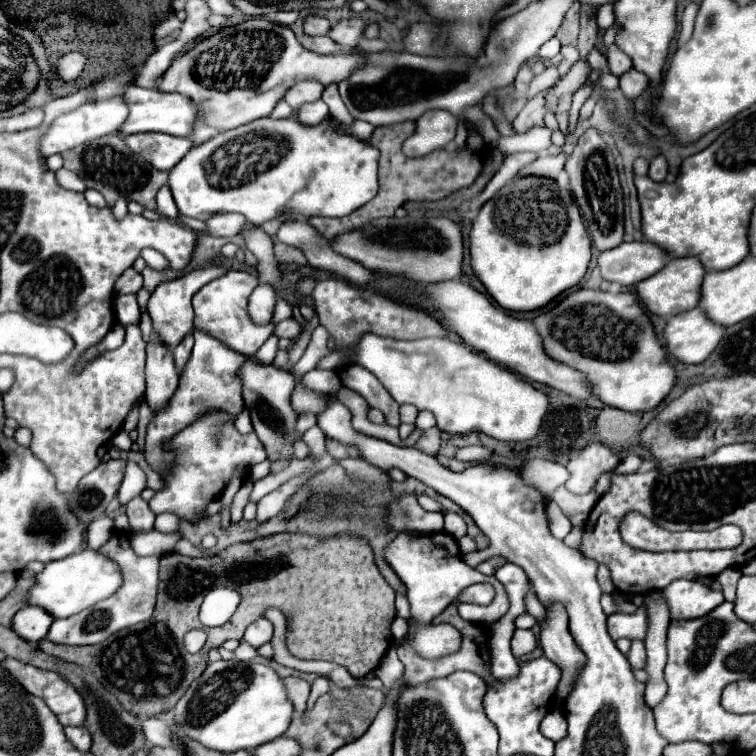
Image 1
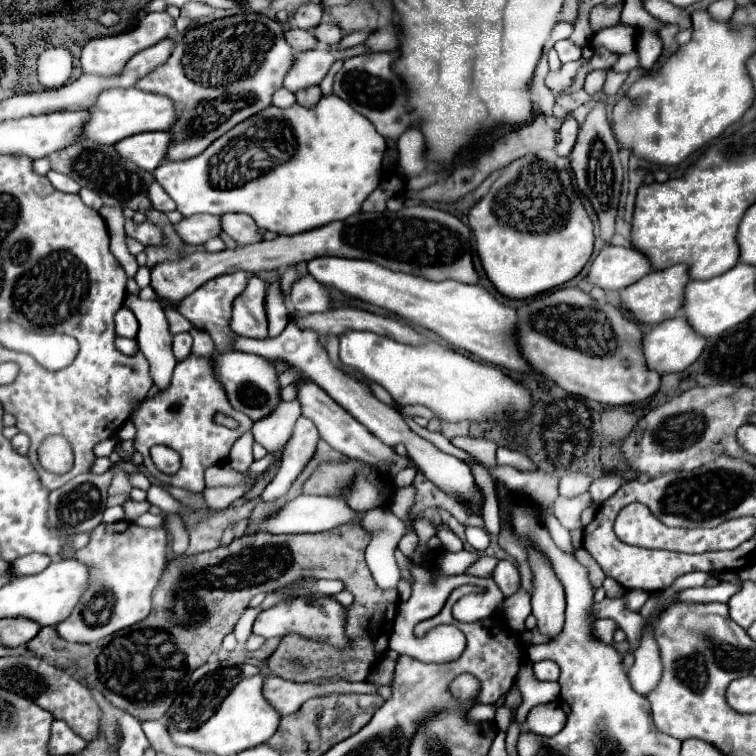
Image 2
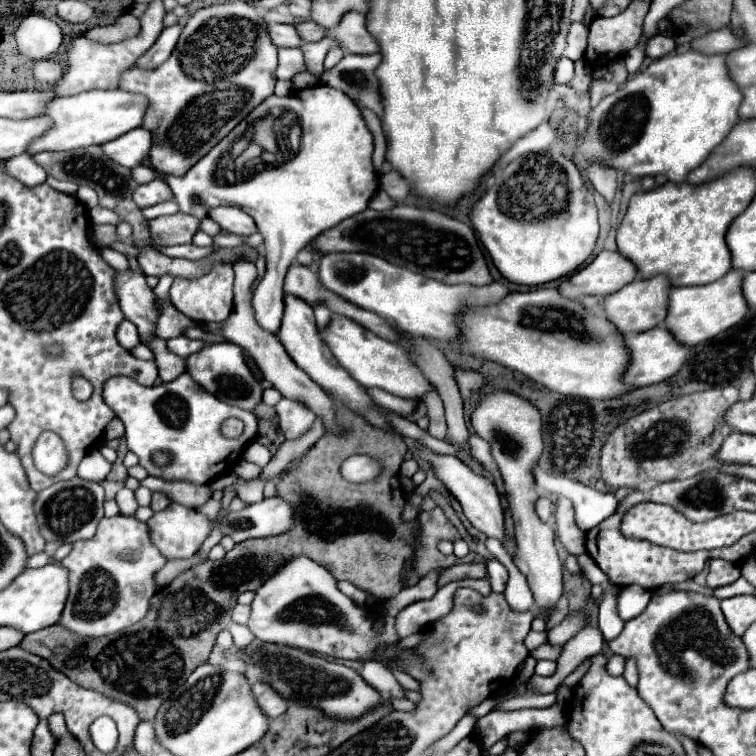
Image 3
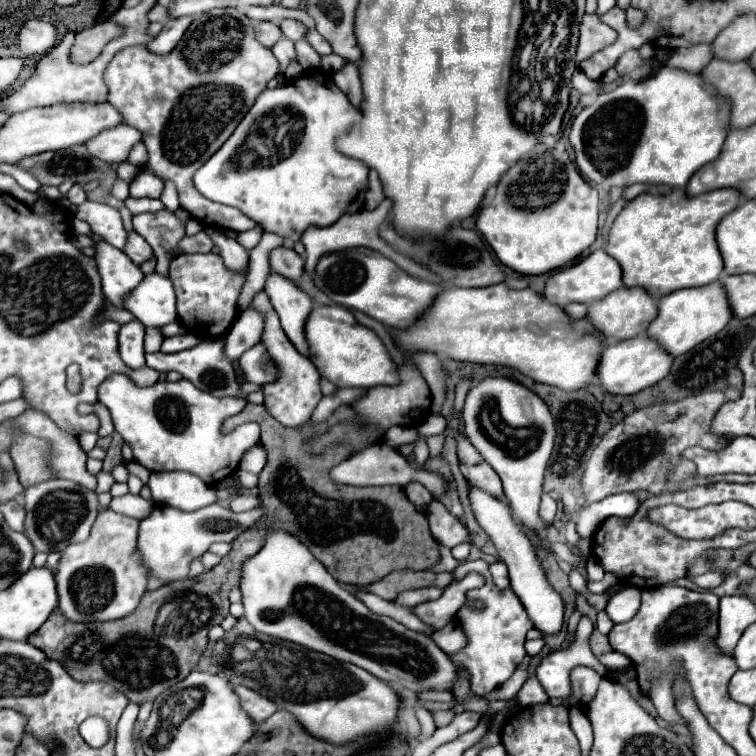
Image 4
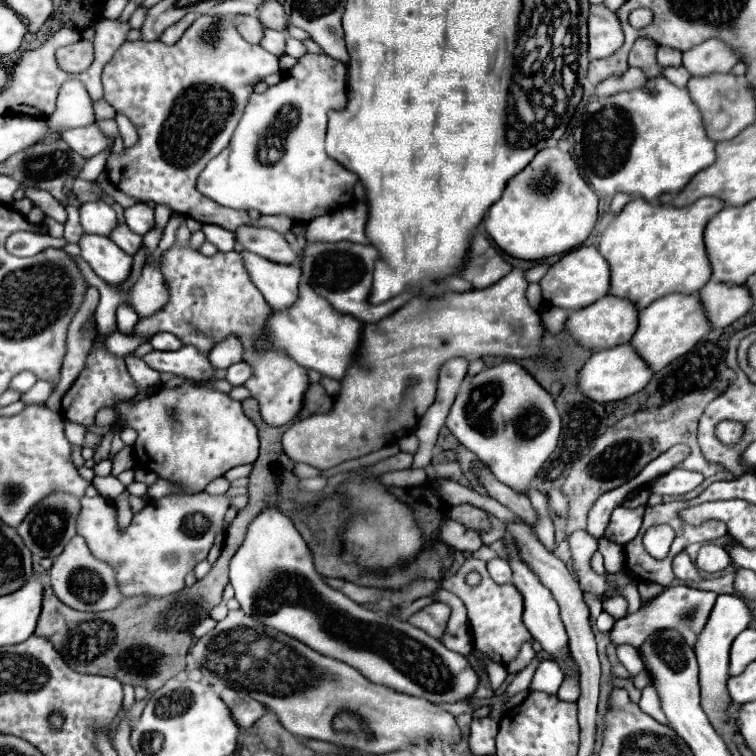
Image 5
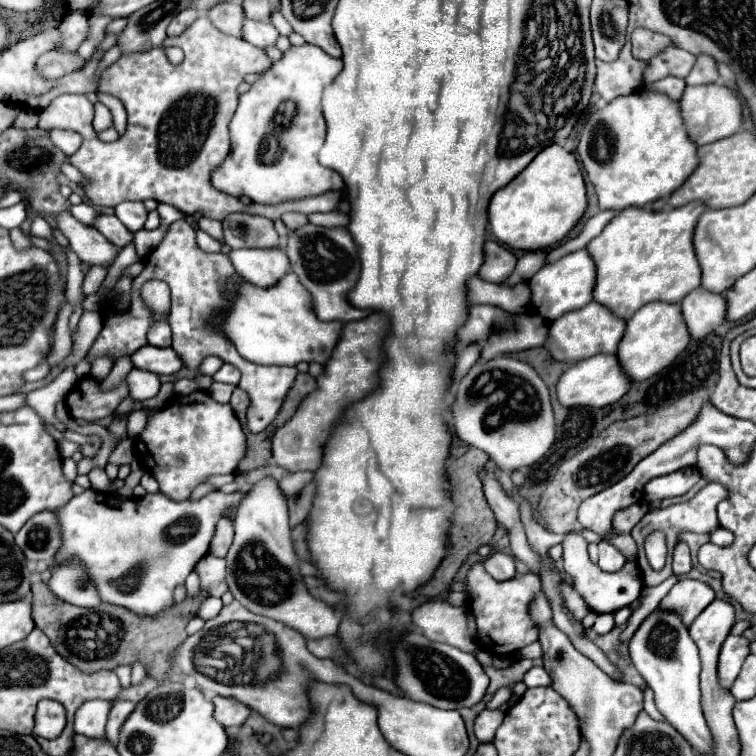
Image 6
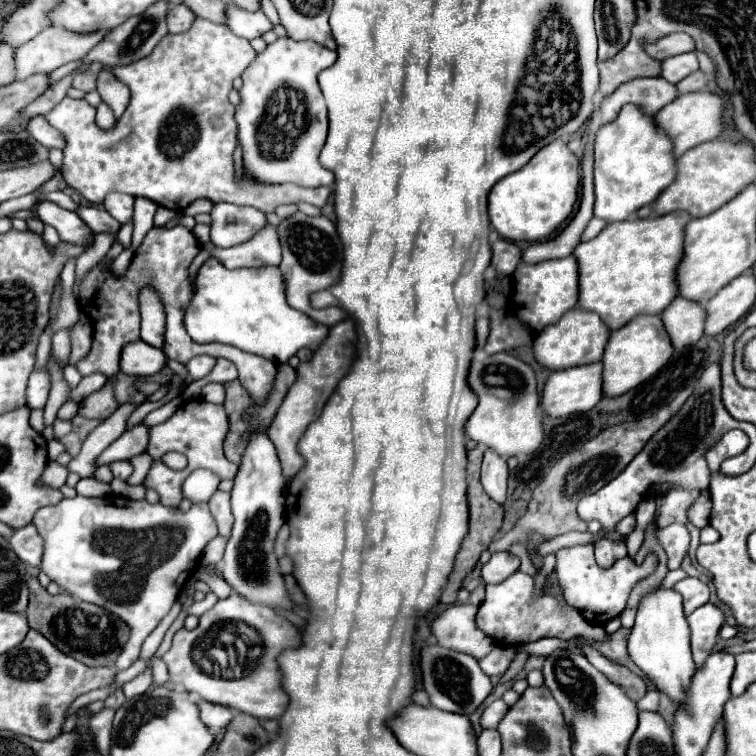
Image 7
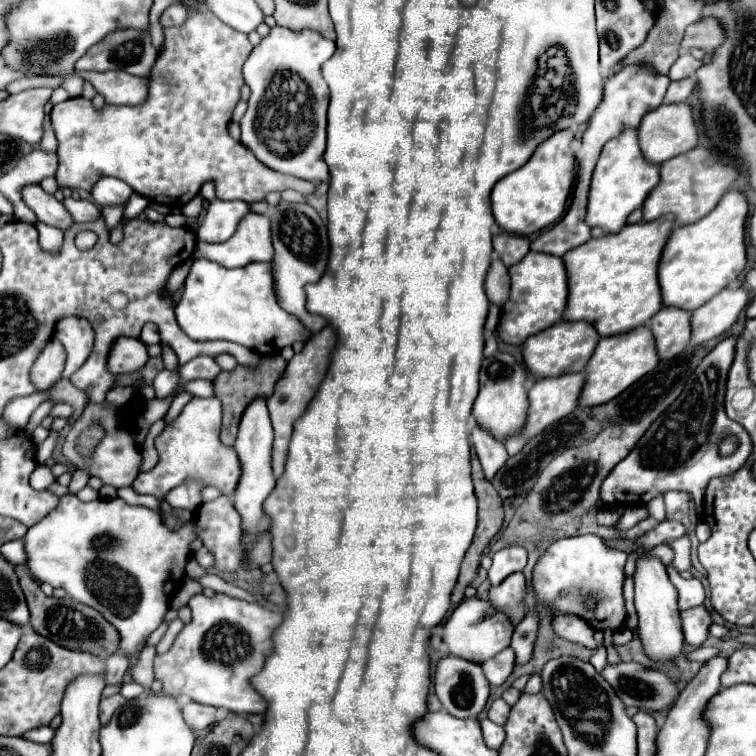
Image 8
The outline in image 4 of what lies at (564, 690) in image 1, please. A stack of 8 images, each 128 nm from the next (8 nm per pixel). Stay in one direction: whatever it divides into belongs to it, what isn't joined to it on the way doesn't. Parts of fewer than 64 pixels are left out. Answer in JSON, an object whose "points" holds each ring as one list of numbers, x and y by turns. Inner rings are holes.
{"points":[[486,378,470,388,462,420,466,438,476,444,476,450,500,476,504,498,522,530,530,536,546,538,548,524,538,516,538,506,544,470,556,438,556,422,548,412,548,406,518,382,508,378]]}

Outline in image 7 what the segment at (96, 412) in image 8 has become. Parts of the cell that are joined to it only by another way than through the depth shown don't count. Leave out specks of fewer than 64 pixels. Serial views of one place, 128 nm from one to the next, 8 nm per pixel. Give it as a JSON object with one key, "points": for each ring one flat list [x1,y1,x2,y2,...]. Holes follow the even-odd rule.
{"points":[[124,460,124,462,112,462,112,464,110,464,110,470,112,470,112,474,114,474,116,478,126,480,126,478,132,474,132,464,130,464,128,460]]}

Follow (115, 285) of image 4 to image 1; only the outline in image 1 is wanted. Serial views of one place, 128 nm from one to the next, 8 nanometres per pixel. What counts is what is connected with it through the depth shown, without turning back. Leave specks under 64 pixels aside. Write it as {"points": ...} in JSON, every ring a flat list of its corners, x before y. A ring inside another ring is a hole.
{"points":[[152,332,152,342,146,348,146,392,144,402,154,410,160,412,168,406,170,398,178,388,178,372,172,360,170,348,166,348,156,334]]}

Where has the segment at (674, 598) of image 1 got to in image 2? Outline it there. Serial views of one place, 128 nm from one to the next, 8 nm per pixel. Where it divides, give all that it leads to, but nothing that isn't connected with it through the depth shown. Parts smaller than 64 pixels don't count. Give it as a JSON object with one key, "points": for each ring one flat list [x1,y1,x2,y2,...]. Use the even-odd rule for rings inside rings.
{"points":[[720,582,716,586,702,586,702,588,686,588,676,594,678,602,728,602,736,592,740,584,726,584]]}

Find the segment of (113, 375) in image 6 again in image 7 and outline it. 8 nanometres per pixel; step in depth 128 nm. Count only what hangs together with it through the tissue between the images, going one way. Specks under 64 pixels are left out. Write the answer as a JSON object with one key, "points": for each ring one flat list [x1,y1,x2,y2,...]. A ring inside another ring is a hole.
{"points":[[110,378,100,390,92,392,86,400,80,402,78,414,86,418,108,418,118,408,114,398,114,378]]}

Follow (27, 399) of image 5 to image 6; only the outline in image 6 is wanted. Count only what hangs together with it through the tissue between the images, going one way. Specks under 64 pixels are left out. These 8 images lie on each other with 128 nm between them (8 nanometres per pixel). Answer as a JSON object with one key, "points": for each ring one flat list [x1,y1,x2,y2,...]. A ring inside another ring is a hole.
{"points":[[66,304,60,312,60,318,56,322,56,328,54,328,54,348,50,350,48,354,48,364,50,364,50,370,54,370,56,366,60,366,70,350,72,350,72,332,68,328,68,318,72,314,72,306]]}

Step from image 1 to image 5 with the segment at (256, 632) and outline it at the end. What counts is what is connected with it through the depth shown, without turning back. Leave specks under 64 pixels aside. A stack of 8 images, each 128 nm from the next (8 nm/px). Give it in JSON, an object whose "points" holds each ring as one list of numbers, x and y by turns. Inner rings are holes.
{"points":[[276,508,262,512,248,526,244,544,230,560,230,584,234,586,236,600,240,602,242,610,248,616,262,622,268,628,274,628,304,642,306,646,324,656,332,656,336,660,352,664,356,670,360,670,368,680,376,684,384,684,392,690,442,704,442,702,458,702,472,696,472,692,480,682,478,674,468,664,468,660,448,650,440,640,428,636,424,630,412,626,410,622,402,622,398,618,382,616,374,610,368,610,366,606,360,606,348,596,344,596,342,592,330,588,326,580,316,572,314,556,306,546,306,542,302,540,300,532,294,528,290,518,286,518]]}

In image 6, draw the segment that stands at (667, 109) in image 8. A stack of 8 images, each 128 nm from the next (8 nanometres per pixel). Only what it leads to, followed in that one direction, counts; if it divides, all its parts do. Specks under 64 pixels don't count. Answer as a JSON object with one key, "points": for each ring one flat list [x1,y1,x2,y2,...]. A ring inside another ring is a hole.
{"points":[[724,84,686,86,684,96,680,98,680,106,682,106,686,130,698,146,716,142,720,138,728,138,728,136,736,134,742,126,742,100,736,90,732,90]]}

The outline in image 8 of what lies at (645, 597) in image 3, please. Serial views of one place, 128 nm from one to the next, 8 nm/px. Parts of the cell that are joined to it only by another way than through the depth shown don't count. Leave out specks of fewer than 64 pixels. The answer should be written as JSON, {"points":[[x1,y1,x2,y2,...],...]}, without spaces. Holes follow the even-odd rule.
{"points":[[594,534,576,536,576,538,562,538,554,542,538,560,532,586,536,592,538,604,546,602,550,610,570,612,580,618,584,618,594,628,612,628,620,630,626,620,626,608,622,598,622,584,624,584,624,564,626,554,618,550,610,550,606,542],[580,582,580,584,578,584],[570,584,570,586,568,586],[566,590,564,598,560,594],[592,598,596,600,596,606,584,608,584,600]]}

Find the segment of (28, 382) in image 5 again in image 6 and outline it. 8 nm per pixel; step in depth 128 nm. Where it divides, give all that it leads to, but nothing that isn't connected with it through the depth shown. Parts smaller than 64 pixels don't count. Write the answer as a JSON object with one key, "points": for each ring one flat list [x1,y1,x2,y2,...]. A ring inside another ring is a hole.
{"points":[[42,362,38,368,32,368,32,370,26,370,24,372,24,382,38,382,38,380,44,380,46,376,48,376,48,372,50,372,50,368,48,368,48,364,46,362]]}

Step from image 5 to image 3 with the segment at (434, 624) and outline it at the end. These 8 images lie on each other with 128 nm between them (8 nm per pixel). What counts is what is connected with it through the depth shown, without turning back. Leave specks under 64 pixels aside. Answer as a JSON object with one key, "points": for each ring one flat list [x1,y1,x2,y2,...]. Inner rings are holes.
{"points":[[460,580,460,582,448,582,446,586,438,588,436,596,432,600,418,600,416,604,410,604,408,608,400,610,396,616,396,632,400,638,406,638,414,632,420,632,422,624,432,624,438,618,446,616,452,610,452,596,456,588,468,586,478,590,482,596,488,596,490,582,488,580]]}

